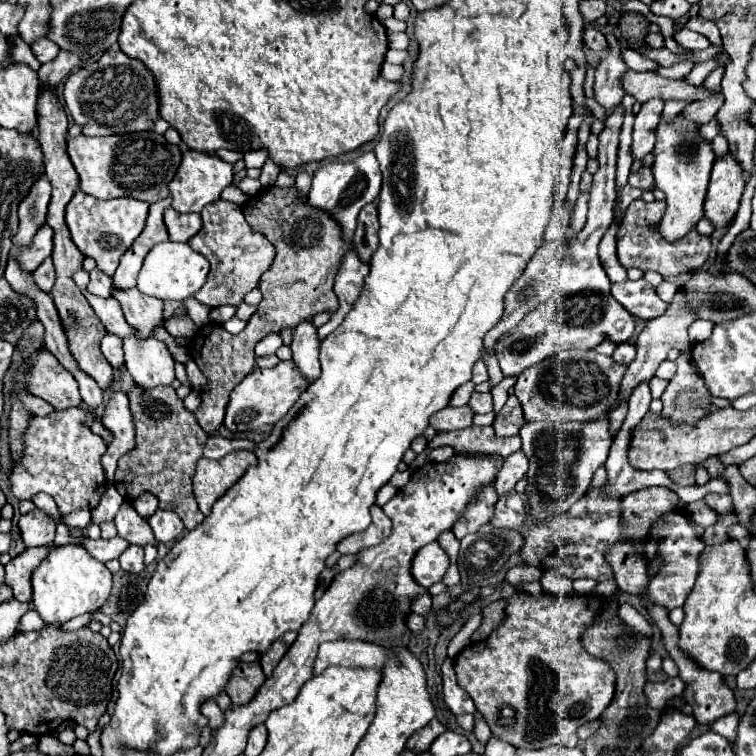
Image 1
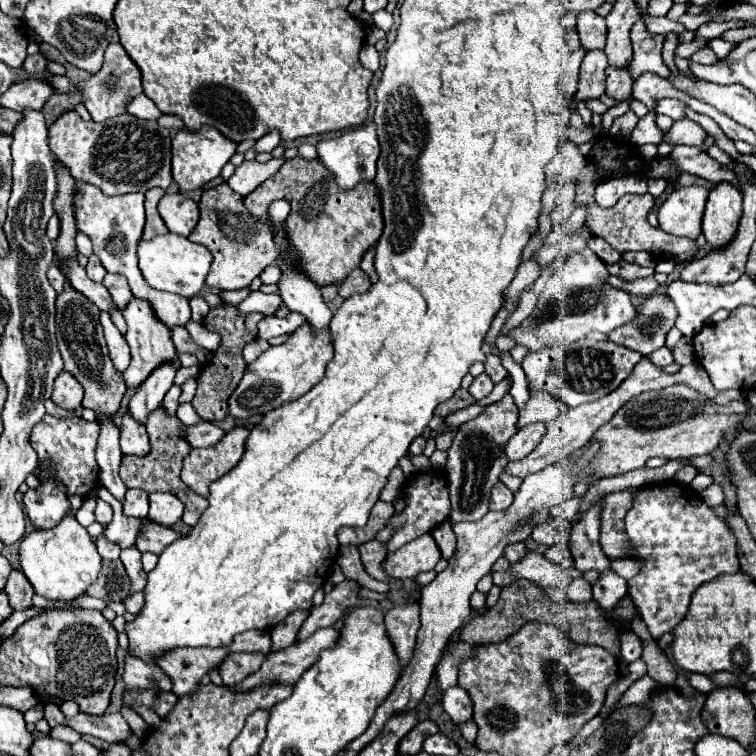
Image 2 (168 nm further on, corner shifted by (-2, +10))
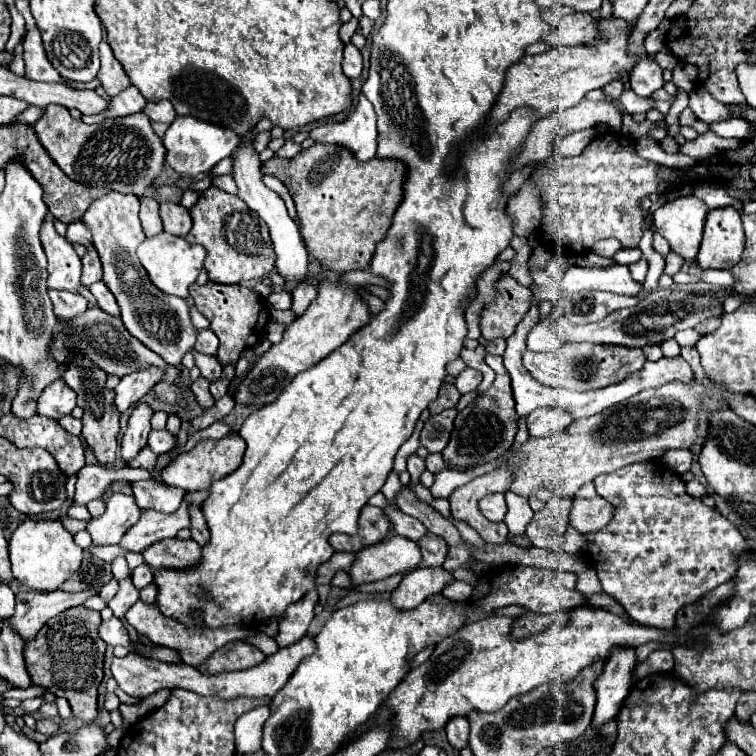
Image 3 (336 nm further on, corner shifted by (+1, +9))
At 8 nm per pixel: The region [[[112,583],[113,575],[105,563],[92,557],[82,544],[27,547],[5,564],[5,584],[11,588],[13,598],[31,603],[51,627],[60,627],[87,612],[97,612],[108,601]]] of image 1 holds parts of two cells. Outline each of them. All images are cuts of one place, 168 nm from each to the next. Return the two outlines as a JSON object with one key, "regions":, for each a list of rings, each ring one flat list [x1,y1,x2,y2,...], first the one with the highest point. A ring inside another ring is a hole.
{"regions":[[[72,543,53,545,46,559,31,572,30,583,33,608,46,625,60,627,71,618,97,612,109,599,113,575,105,563,92,557,82,544]],[[53,545,49,547,27,547,22,554,19,554,19,556,16,556,16,558,9,560,9,562,5,564,5,584,11,588,13,598,22,603,31,603,31,572,35,570,35,567,38,567,40,561,46,559,46,555,51,548,53,548]]]}

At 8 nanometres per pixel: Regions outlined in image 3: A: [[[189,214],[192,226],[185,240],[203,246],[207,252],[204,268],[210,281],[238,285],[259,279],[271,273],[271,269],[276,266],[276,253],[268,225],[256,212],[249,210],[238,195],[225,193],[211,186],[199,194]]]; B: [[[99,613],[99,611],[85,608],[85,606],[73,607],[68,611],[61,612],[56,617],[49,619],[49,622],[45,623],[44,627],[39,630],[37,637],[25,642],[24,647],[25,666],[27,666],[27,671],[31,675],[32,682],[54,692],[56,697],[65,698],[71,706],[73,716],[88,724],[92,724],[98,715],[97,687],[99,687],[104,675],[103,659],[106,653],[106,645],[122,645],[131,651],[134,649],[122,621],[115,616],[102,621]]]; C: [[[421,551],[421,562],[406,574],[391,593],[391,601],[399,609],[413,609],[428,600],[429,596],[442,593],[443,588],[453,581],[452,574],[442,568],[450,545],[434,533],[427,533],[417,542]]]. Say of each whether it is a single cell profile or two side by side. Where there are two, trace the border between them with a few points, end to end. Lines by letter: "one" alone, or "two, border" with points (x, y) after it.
A: one
B: two, border (101, 620), (97, 633), (106, 644)
C: two, border (441, 567), (424, 566), (414, 569)

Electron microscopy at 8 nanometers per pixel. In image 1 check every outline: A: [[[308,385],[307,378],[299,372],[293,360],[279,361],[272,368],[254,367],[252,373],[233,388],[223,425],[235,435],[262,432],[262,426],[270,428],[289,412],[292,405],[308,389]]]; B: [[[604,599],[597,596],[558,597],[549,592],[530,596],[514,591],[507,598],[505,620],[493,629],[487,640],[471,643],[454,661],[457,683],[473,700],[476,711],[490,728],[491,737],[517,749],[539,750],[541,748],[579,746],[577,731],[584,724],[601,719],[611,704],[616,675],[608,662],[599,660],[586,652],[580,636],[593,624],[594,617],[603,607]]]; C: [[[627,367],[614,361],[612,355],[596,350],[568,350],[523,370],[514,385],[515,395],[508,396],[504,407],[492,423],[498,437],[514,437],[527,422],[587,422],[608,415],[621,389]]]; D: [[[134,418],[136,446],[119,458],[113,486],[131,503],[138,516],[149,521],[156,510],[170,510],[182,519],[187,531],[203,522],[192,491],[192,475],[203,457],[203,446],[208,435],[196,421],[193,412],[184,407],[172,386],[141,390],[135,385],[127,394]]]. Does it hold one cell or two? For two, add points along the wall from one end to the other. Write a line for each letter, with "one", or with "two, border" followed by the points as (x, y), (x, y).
A: one
B: one
C: two, border (515, 394), (521, 407), (525, 420)
D: two, border (131, 503), (142, 492), (149, 492), (156, 498), (159, 508)

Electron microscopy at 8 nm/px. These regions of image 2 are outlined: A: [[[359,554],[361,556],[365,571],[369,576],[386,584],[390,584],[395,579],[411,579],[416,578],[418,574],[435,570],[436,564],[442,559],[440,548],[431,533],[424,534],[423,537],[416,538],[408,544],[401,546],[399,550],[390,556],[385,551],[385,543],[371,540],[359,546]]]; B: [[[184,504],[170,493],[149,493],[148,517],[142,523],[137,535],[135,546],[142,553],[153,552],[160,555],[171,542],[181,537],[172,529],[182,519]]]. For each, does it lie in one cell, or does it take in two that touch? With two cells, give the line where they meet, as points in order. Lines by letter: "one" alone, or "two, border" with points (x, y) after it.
A: two, border (387, 556), (383, 560), (382, 566), (394, 579)
B: two, border (147, 519), (149, 518), (161, 525), (171, 527)

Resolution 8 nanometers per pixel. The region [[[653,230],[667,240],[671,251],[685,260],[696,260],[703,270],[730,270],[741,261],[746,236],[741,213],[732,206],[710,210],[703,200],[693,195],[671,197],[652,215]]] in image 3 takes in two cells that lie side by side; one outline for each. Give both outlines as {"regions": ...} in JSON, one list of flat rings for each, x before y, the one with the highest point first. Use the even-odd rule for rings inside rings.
{"regions":[[[693,195,671,197,652,215,653,230,667,240,671,251,685,260,696,260,709,207]],[[732,206,709,210,696,256,697,267,703,270,730,270,741,261,745,244,740,211]]]}

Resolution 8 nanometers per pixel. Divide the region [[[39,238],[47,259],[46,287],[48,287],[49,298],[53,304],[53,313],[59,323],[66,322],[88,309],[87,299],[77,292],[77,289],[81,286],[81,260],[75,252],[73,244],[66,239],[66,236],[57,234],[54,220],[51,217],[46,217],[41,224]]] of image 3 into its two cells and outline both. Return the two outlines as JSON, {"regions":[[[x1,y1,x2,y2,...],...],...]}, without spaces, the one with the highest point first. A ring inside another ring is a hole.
{"regions":[[[46,217,41,224,39,238,47,259,48,290,77,292,81,286,82,264,73,244,66,236,57,234,51,217]],[[50,289,48,294,53,304,53,313,59,323,66,322,88,309,87,299,78,292]]]}

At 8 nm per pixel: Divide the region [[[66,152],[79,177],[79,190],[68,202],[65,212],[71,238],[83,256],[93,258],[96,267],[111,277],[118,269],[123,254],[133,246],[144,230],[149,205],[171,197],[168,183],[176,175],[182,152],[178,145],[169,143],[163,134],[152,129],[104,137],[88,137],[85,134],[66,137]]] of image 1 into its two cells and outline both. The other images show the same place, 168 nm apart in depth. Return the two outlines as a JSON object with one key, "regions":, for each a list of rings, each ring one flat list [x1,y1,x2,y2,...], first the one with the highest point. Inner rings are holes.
{"regions":[[[152,129,104,137,88,137,85,134,80,134,74,138,66,137,66,152,78,174,79,189,85,194,98,198,98,200,135,198,135,200,142,200,149,205,163,200,163,198,171,197,168,183,176,175,182,159,179,146,169,143,163,134,158,134]],[[79,189,66,206,65,219,78,251,85,257,93,258,96,267,111,277,118,269,123,254,144,230,148,212,149,204,142,200,126,197,98,200]]]}

